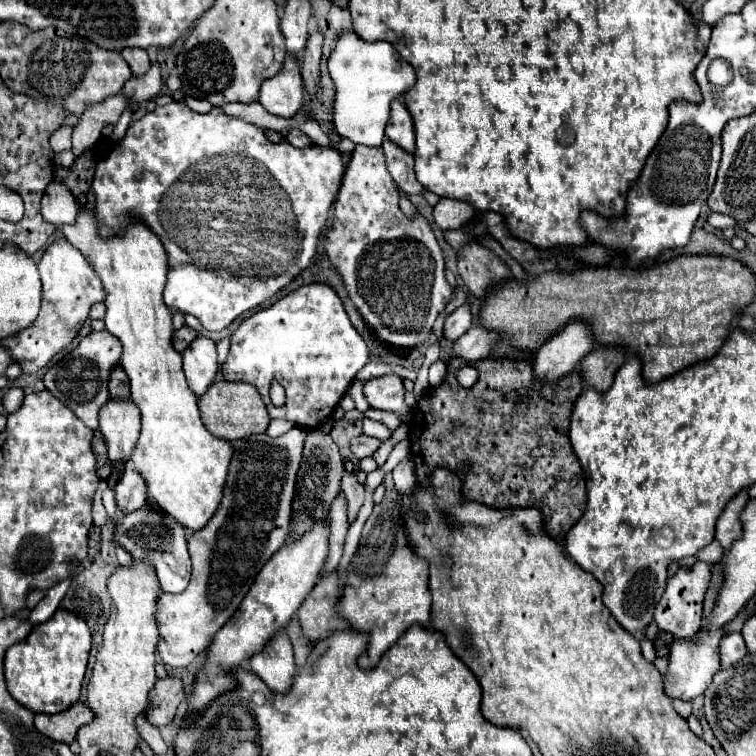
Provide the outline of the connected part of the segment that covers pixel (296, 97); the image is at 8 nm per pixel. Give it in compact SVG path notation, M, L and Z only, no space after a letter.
M291 53L285 55L283 67L271 79L261 83L259 103L277 117L293 117L303 103L303 81L299 61Z

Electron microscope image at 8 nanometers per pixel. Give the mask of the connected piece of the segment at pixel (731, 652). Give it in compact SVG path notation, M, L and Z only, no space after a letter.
M729 633L721 639L719 645L719 659L721 659L721 667L727 669L733 663L737 663L739 659L743 659L747 653L745 649L745 641L741 637L741 633Z

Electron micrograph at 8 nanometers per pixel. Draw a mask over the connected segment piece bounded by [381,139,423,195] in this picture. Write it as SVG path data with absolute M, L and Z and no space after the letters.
M385 139L381 147L383 147L385 157L387 157L387 169L389 169L391 177L393 177L393 181L397 183L397 187L401 191L405 191L407 195L419 195L423 191L423 187L415 179L413 153L397 147L389 139Z

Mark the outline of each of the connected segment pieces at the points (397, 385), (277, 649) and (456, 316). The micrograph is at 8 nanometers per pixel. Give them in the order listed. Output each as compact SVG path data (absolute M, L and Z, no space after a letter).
M381 375L363 383L363 395L373 409L393 411L407 419L409 407L403 403L403 381L397 375Z
M279 631L265 651L253 655L249 659L251 671L271 687L275 693L287 693L293 685L293 677L297 673L297 665L293 661L293 647L285 631Z
M461 305L459 309L455 309L443 325L443 337L449 341L457 341L469 327L473 327L473 319L471 319L471 311L469 305Z

